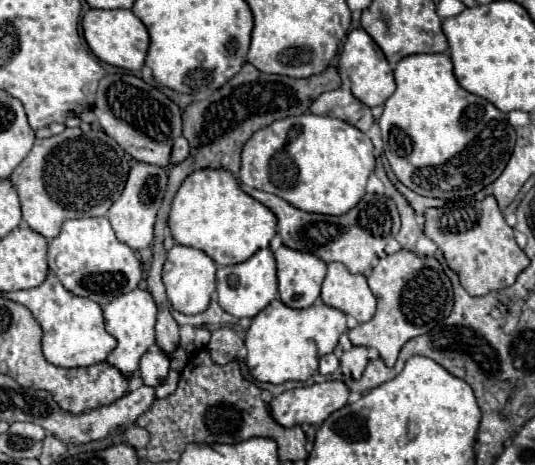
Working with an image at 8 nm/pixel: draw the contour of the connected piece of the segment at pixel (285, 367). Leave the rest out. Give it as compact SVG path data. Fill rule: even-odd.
M272 300L260 314L252 318L252 324L246 332L244 344L248 350L246 364L250 368L250 374L254 380L270 382L270 384L282 384L288 380L308 380L318 370L318 360L324 354L330 354L340 334L348 330L346 326L346 314L324 306L322 302L294 310L282 304L280 300Z

